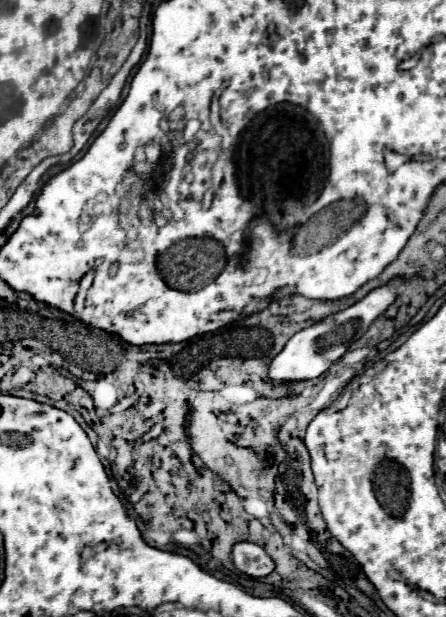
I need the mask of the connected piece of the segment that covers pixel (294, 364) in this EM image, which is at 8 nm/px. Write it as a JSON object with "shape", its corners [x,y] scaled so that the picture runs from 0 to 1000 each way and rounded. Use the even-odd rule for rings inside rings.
{"shape":[[[879,454],[874,460],[834,470],[816,486],[798,489],[794,496],[735,512],[735,519],[709,522],[704,528],[691,528],[691,532],[664,538],[641,554],[632,571],[619,574],[614,583],[605,587],[605,596],[601,596],[605,619],[614,626],[628,626],[637,619],[677,619],[677,616],[717,613],[753,583],[767,580],[776,564],[785,564],[785,558],[794,558],[825,535],[825,528],[883,489],[897,460],[901,460],[901,454]]]}

